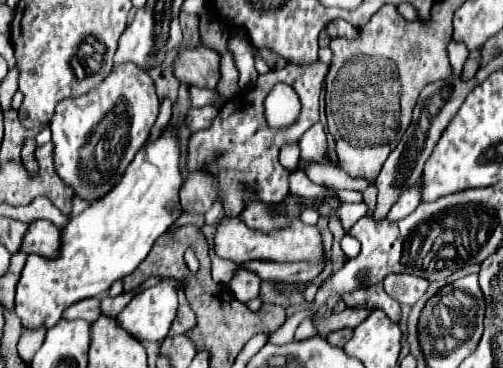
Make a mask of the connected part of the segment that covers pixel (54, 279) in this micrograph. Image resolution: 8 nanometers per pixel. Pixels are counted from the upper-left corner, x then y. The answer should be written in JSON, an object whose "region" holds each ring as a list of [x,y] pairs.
{"region":[[[164,130],[156,142],[146,144],[132,164],[126,168],[124,176],[106,196],[92,202],[82,214],[74,216],[64,228],[60,228],[62,248],[58,258],[44,258],[44,256],[28,256],[26,266],[22,270],[18,288],[16,288],[16,314],[22,320],[22,328],[52,328],[60,318],[62,312],[84,298],[94,298],[106,294],[112,282],[128,276],[134,272],[140,262],[148,256],[152,244],[160,234],[164,234],[182,214],[178,202],[178,188],[182,184],[180,164],[178,164],[178,136],[174,130]]]}

